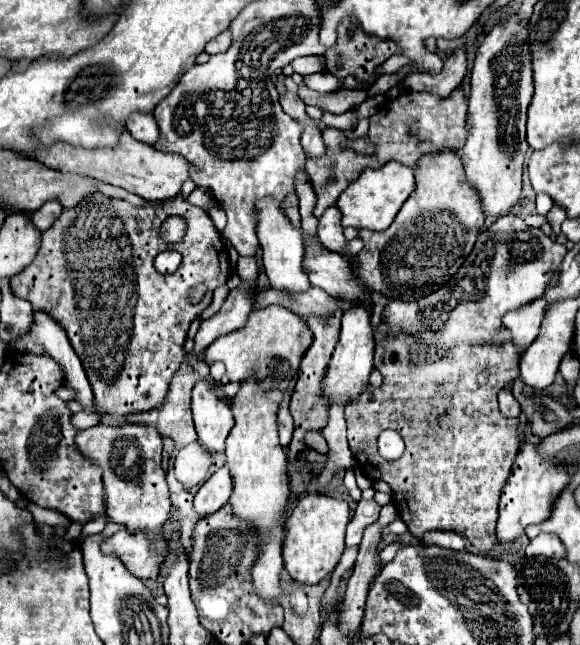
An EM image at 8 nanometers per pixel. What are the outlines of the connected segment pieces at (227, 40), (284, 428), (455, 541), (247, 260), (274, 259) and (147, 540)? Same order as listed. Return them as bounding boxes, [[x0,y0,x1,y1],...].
[[206,31,232,55],[278,407,292,447],[422,531,466,551],[236,257,258,283],[258,199,312,297],[100,529,166,579]]

